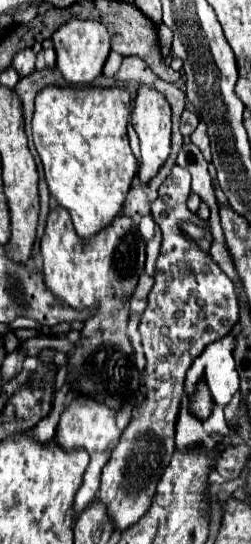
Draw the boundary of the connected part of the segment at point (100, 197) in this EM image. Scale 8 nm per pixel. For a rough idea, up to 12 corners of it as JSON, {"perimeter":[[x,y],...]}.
{"perimeter":[[47,86],[33,142],[81,240],[137,174],[129,92]]}

